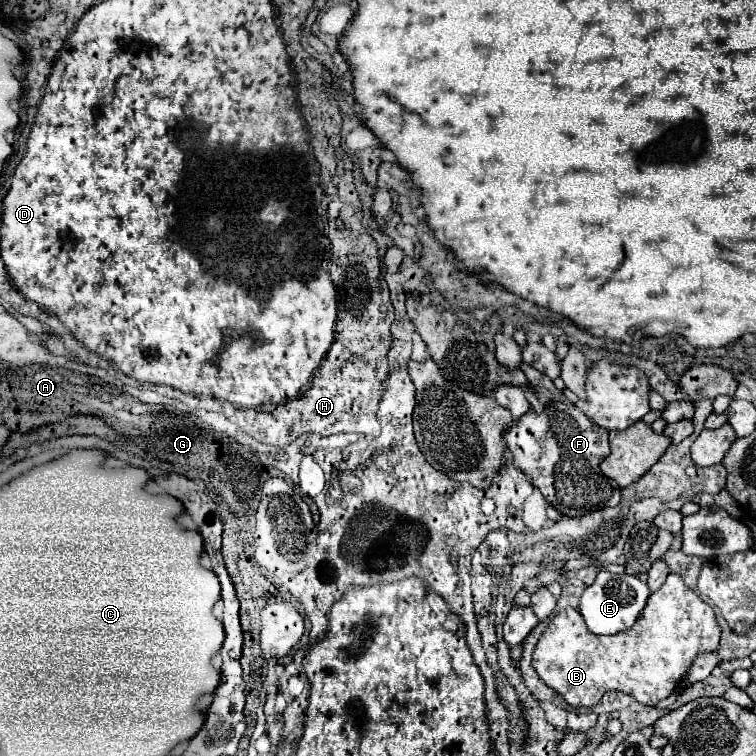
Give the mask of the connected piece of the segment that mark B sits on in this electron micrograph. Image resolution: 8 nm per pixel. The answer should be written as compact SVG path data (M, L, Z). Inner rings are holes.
M669 574L665 584L649 596L639 620L627 632L617 632L615 636L595 636L587 630L583 616L575 608L565 608L555 614L535 646L533 668L537 676L573 708L591 708L609 690L631 694L637 702L655 706L673 694L699 654L715 652L719 648L719 636L721 628L715 620L713 608L707 606L691 588L687 588L679 574Z

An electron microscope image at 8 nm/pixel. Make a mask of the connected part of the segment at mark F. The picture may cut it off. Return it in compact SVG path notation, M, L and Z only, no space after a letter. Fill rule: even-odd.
M549 402L541 414L529 410L505 432L513 464L529 482L539 488L543 498L563 516L577 518L599 508L617 506L621 490L603 476L599 464L609 454L607 430L595 426L579 406L571 402Z

